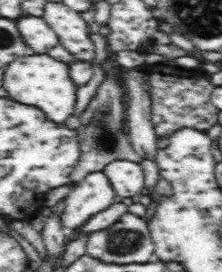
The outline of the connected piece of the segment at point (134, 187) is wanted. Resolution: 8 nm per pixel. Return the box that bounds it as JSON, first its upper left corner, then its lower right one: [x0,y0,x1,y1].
[102,160,146,198]

